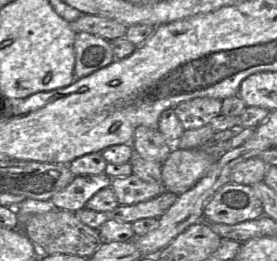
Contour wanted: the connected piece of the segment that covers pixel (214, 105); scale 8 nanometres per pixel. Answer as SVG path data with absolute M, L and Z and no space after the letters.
M199 97L179 103L175 114L185 130L198 129L221 114L222 100Z

